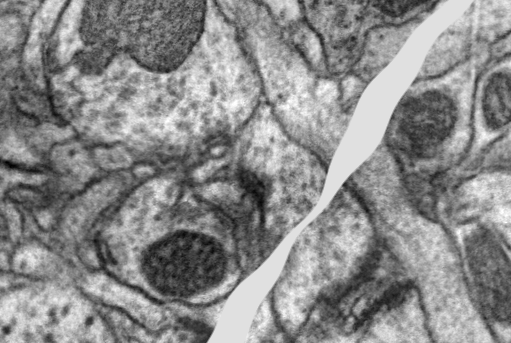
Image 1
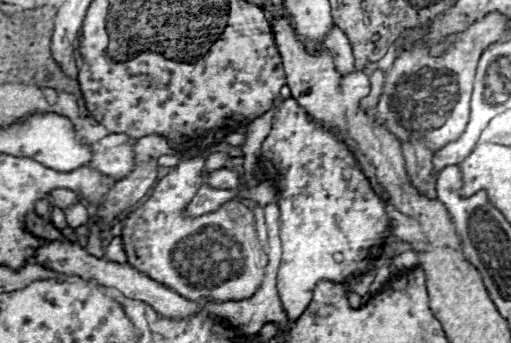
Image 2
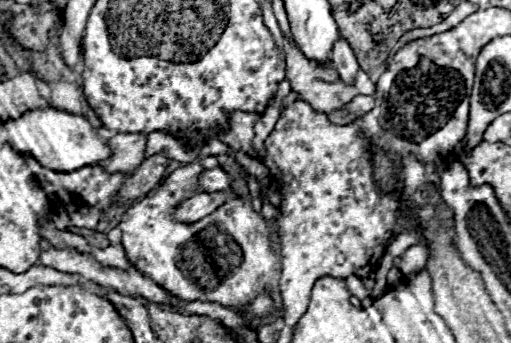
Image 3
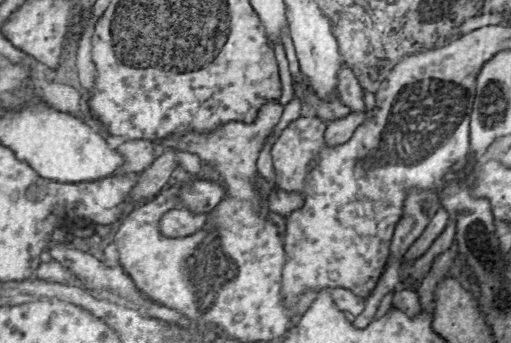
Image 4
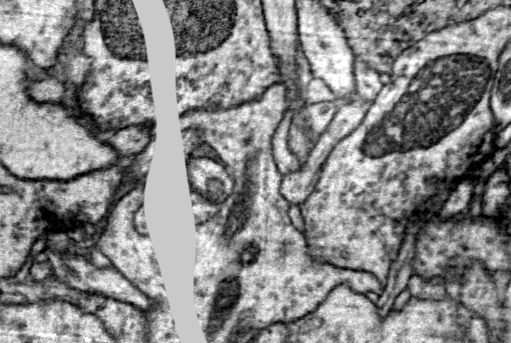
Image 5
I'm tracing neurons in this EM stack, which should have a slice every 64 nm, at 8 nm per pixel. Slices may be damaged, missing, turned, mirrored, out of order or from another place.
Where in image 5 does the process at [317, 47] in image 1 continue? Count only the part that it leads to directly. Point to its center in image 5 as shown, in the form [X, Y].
[367, 81]

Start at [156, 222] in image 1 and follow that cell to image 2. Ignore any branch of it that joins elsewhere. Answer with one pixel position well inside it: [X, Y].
[216, 255]

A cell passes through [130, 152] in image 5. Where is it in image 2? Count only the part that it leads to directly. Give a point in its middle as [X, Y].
[113, 156]

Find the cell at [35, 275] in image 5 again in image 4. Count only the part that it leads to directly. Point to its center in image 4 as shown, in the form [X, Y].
[53, 272]

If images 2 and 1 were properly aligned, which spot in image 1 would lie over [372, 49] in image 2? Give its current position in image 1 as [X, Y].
[346, 54]

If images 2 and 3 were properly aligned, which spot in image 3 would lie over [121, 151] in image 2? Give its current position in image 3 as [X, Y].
[121, 151]

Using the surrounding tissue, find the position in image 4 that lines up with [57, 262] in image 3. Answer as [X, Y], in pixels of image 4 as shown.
[53, 271]

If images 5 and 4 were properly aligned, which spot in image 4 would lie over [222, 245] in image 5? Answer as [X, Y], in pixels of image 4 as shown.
[200, 261]

